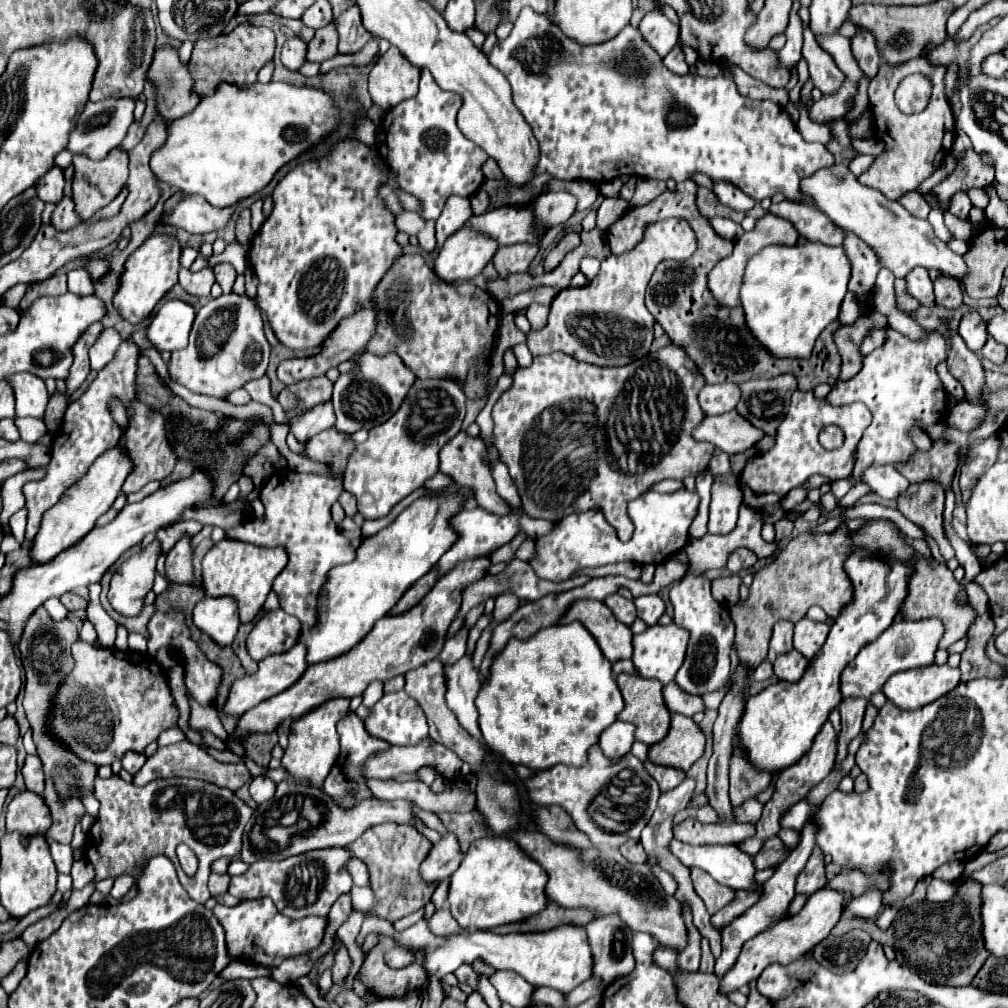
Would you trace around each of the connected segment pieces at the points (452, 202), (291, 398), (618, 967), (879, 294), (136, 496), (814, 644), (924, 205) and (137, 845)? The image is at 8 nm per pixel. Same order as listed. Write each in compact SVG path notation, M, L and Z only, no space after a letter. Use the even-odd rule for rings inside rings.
M460 196L448 198L440 218L436 220L438 246L442 246L448 236L452 236L456 230L460 230L470 216L472 216L472 210L470 210L468 198L460 198Z
M326 376L312 378L312 380L302 380L292 386L286 386L280 394L278 400L288 412L288 416L296 416L302 410L308 410L320 402L326 402L332 398L332 382Z
M618 914L594 918L586 932L594 954L594 976L600 976L604 984L612 984L634 970L632 930L628 930Z
M880 270L876 284L874 284L874 308L882 312L888 318L890 326L896 326L896 330L902 330L910 334L910 338L920 338L922 330L908 314L904 314L896 304L896 292L894 292L894 274L890 270Z
M154 480L154 482L148 482L142 490L138 490L138 492L134 492L134 494L128 494L128 502L138 502L138 500L142 500L142 498L146 498L148 494L152 494L154 490L158 490L160 488L160 482L158 480Z
M802 618L800 622L796 622L796 628L794 628L794 648L802 656L812 660L822 648L822 644L826 642L828 632L830 632L830 624Z
M906 192L904 196L900 196L900 200L898 200L902 206L906 206L906 208L910 208L910 212L912 214L916 214L918 218L926 218L928 216L928 212L930 212L930 206L928 206L928 202L918 194L918 192Z
M110 776L106 780L98 778L94 796L100 800L100 814L88 832L86 858L96 868L96 880L118 878L122 874L138 880L142 876L140 864L164 854L176 866L184 890L200 904L210 898L206 886L210 864L216 858L240 854L242 832L254 812L228 788L190 778L156 778L142 788L122 780L120 776ZM180 842L188 844L198 856L200 864L194 876L186 876L178 864L174 850Z

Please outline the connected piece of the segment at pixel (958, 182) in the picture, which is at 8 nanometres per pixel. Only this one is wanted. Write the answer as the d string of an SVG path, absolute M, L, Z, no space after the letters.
M968 150L962 158L956 158L956 162L958 162L956 172L942 184L934 186L934 192L944 202L944 206L948 206L948 200L954 192L968 190L972 186L984 188L994 180L994 170L988 164L984 164L974 150Z

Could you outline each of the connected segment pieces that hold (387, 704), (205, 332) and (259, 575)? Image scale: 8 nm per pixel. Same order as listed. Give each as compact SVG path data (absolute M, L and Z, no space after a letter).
M384 694L372 714L366 718L366 728L394 746L414 746L428 738L428 722L420 704L408 694Z
M222 294L220 298L210 300L200 308L200 318L196 318L190 334L190 342L184 350L172 352L168 360L168 374L172 382L188 388L190 392L214 396L214 398L224 398L230 392L242 388L246 382L254 378L262 378L268 368L268 358L270 358L270 344L264 336L262 330L262 316L260 310L256 308L254 300L248 296L238 296L238 294Z
M224 538L212 546L202 560L202 586L208 596L234 596L240 608L240 620L250 622L264 606L274 578L288 564L288 554L282 546L262 548L234 538Z

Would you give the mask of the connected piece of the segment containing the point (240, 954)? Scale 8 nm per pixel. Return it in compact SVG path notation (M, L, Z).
M256 898L256 900L242 900L236 906L214 906L214 916L226 930L226 948L230 960L240 960L240 962L250 962L256 966L266 966L266 968L276 968L282 960L290 956L300 956L308 954L314 950L324 936L326 928L326 918L300 918L292 920L284 914L280 914L270 898Z

